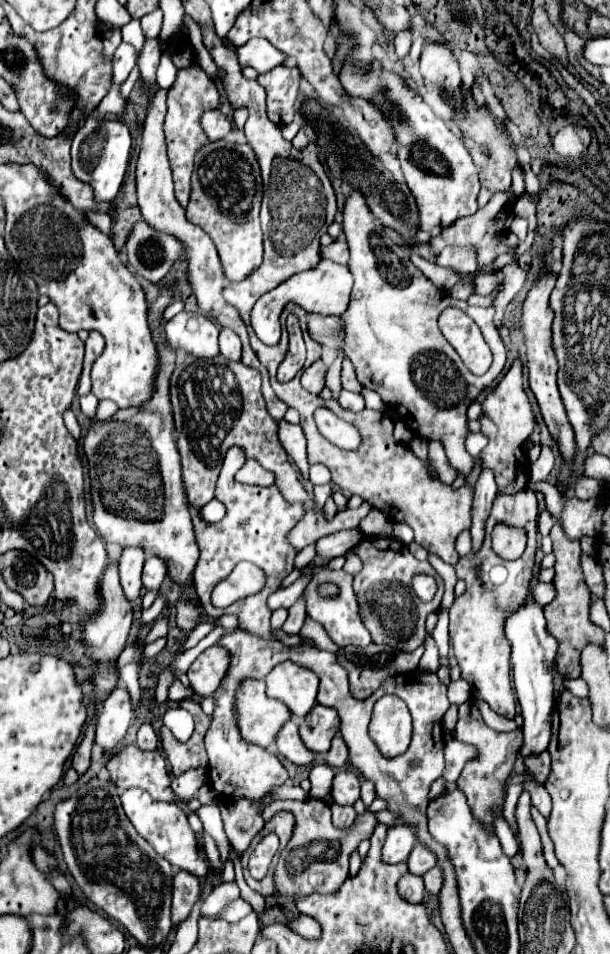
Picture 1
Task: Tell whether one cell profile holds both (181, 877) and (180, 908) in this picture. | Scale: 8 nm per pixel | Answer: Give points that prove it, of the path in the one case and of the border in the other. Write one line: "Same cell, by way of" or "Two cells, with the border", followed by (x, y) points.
Same cell, by way of (180, 893)

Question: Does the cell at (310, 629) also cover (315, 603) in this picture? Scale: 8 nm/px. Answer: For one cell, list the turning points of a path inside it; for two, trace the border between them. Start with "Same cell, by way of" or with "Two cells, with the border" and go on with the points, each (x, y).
Two cells, with the border (307, 616), (310, 616), (311, 620), (317, 621), (326, 630), (326, 633), (328, 633), (330, 639), (339, 648)

